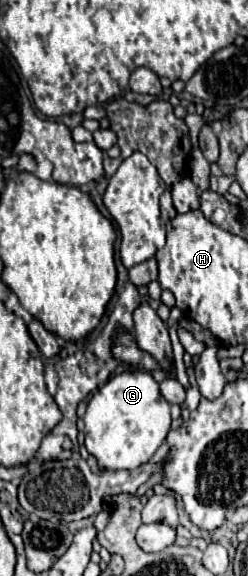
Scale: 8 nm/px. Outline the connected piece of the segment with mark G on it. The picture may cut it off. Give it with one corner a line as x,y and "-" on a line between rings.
125,371
111,377
91,397
83,421
85,447
89,455
97,459
97,465
103,471
137,469
143,463
149,463
171,427
169,403
159,393
159,383
151,377
151,373
145,371

